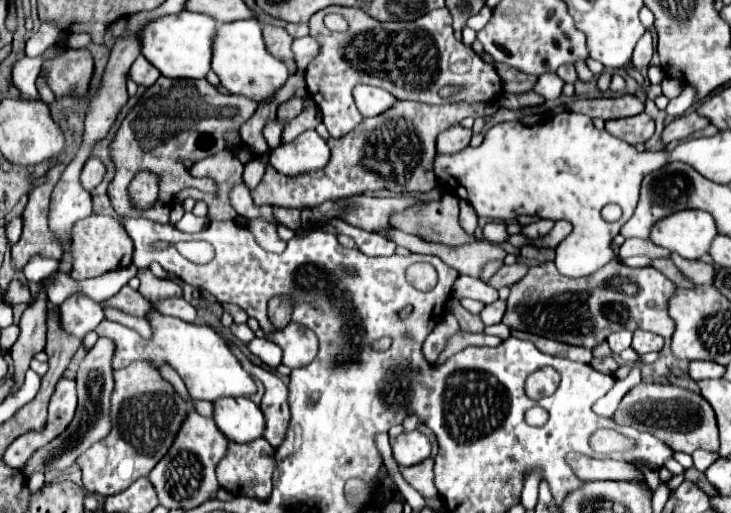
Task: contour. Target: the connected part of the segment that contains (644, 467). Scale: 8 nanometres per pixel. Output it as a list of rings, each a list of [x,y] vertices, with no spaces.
[[[637,463],[635,466],[643,472],[646,483],[652,490],[655,490],[662,483],[658,471],[650,471],[650,466],[652,466],[651,464]]]

